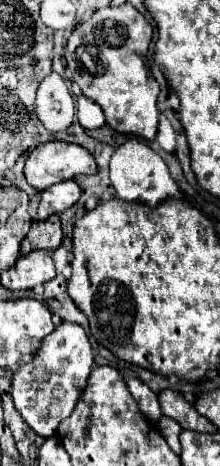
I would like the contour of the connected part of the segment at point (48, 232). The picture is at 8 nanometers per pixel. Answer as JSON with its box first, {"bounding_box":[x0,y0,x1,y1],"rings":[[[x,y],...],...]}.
{"bounding_box":[21,215,63,255],"rings":[[[57,215],[45,221],[33,221],[27,237],[21,243],[21,253],[27,255],[35,249],[55,251],[61,245],[61,241],[63,241],[63,233],[61,233],[61,221]]]}

